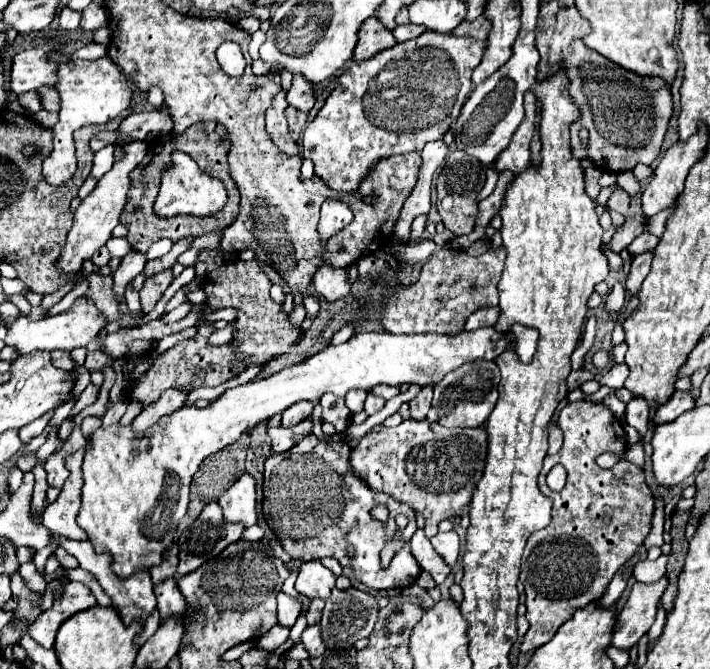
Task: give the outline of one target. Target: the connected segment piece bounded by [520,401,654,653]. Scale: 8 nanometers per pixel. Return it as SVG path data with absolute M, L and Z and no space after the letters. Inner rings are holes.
M590 401L568 403L560 411L558 427L564 431L564 445L558 451L558 455L544 459L544 467L538 479L540 491L554 501L552 521L548 527L530 535L522 555L520 581L524 583L526 591L526 607L528 607L526 619L530 621L530 629L520 645L522 653L532 653L544 643L548 643L558 631L558 627L566 623L566 619L570 619L570 615L574 615L578 607L584 607L604 595L614 573L636 553L638 545L642 545L642 541L646 539L654 511L654 497L644 481L644 471L624 459L628 447L626 433L618 423L618 419L602 403L590 403ZM602 453L620 455L620 463L608 471L600 469L596 465L596 457ZM558 463L564 465L564 469L568 471L568 481L560 493L554 493L546 485L546 475Z

